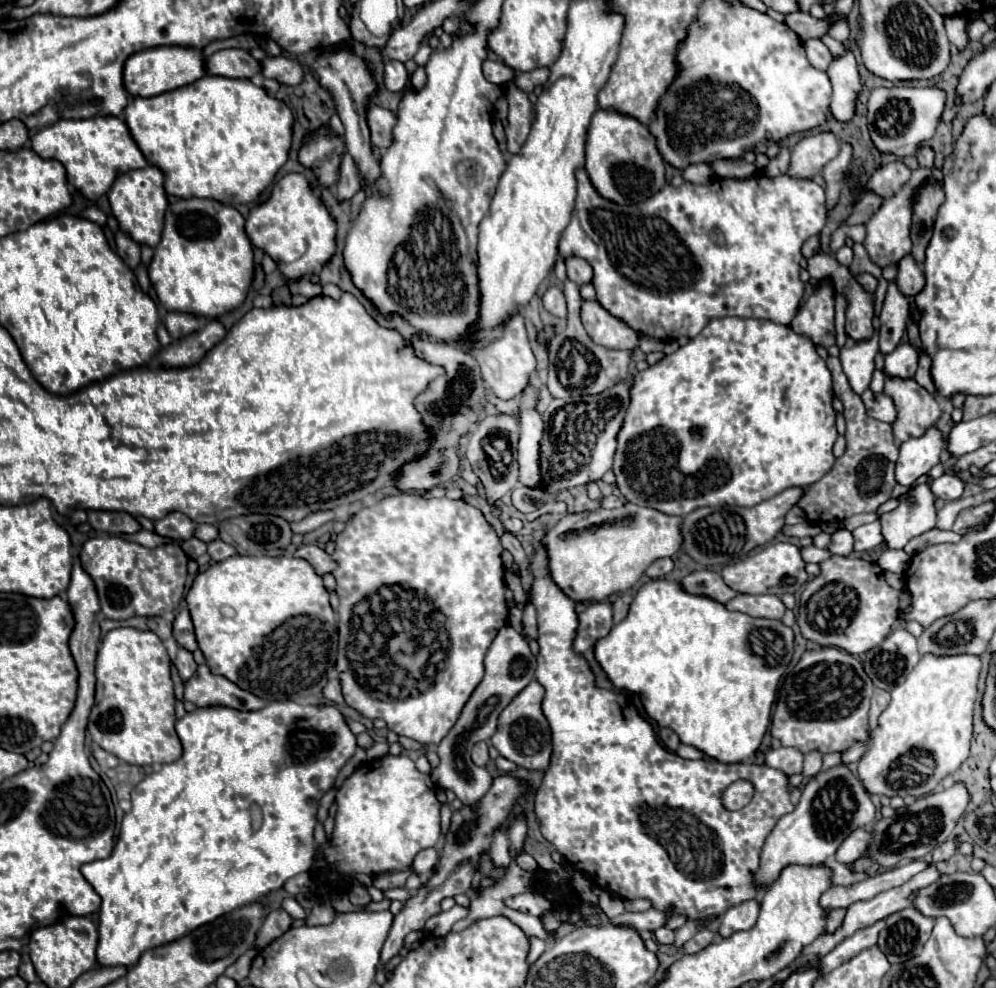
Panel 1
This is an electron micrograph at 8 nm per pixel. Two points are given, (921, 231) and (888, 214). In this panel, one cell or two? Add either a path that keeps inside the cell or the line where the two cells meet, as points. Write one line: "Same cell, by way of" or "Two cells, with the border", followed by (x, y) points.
Two cells, with the border (911, 254), (912, 208), (914, 207), (916, 192), (925, 183), (928, 183), (929, 181), (934, 181), (935, 183), (942, 184)

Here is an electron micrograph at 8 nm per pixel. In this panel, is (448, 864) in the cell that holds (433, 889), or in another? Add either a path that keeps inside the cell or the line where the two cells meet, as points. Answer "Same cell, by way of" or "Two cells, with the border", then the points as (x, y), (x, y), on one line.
Same cell, by way of (441, 878)

